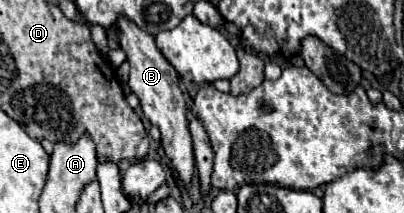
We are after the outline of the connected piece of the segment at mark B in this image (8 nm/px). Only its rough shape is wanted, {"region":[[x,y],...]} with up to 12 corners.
{"region":[[118,17],[128,87],[190,185],[192,137],[178,73],[156,39]]}

